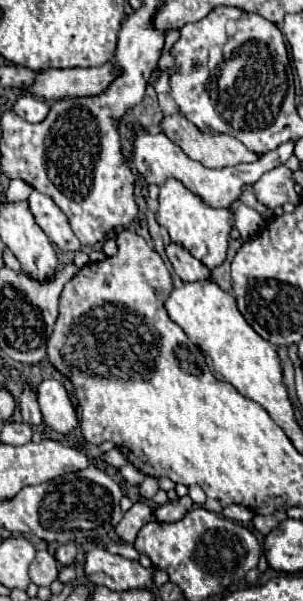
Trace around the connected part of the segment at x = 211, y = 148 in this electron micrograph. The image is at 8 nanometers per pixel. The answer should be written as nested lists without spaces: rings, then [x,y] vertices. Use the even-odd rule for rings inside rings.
[[[181,112],[165,116],[165,120],[161,122],[163,132],[177,144],[183,148],[183,152],[189,158],[195,158],[197,162],[201,162],[207,168],[223,168],[223,166],[235,166],[241,162],[257,162],[259,154],[247,150],[243,146],[243,142],[239,142],[237,138],[231,138],[229,134],[211,134],[211,132],[201,132],[195,124],[191,124],[187,118],[183,118]]]

